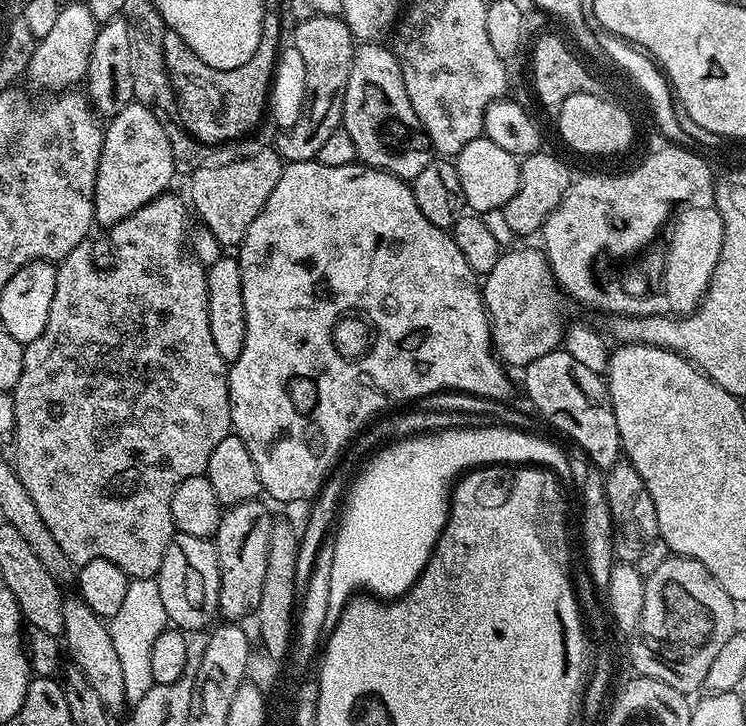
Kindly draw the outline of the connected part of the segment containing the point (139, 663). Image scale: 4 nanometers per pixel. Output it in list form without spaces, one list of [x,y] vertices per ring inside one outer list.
[[[129,579],[128,589],[122,601],[118,614],[107,621],[110,638],[114,638],[114,650],[118,654],[118,662],[122,665],[122,682],[124,683],[124,698],[129,705],[137,704],[146,690],[152,688],[150,674],[150,650],[154,650],[154,638],[169,627],[166,606],[162,606],[162,594],[158,594],[155,579]]]

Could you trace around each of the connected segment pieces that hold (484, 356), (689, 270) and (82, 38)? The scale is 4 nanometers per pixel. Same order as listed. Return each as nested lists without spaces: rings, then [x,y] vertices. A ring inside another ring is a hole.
[[[316,159],[294,162],[293,164],[285,163],[282,174],[278,178],[278,186],[274,186],[270,198],[266,198],[266,206],[262,206],[258,218],[254,218],[254,222],[250,222],[250,230],[246,230],[244,241],[238,245],[238,259],[240,261],[240,273],[242,274],[242,302],[246,310],[246,338],[242,346],[242,354],[238,354],[238,358],[231,361],[228,370],[230,414],[232,415],[232,426],[235,435],[240,437],[240,441],[244,443],[246,450],[250,450],[250,458],[254,458],[254,466],[258,470],[261,489],[265,493],[269,492],[276,500],[292,500],[288,502],[311,501],[329,477],[338,457],[349,447],[349,443],[356,439],[356,436],[381,414],[387,413],[397,406],[407,405],[407,400],[416,400],[419,396],[428,396],[431,392],[442,391],[443,388],[453,388],[456,392],[469,392],[472,396],[485,396],[488,400],[496,400],[499,396],[508,396],[512,392],[512,384],[508,381],[507,376],[509,373],[506,371],[500,357],[497,356],[495,348],[492,347],[492,323],[488,320],[488,312],[484,308],[484,293],[481,281],[478,279],[478,273],[470,266],[470,262],[466,262],[462,250],[458,250],[451,231],[434,226],[434,222],[430,222],[430,218],[426,218],[426,214],[422,214],[422,210],[418,210],[418,202],[412,193],[412,185],[407,180],[399,180],[397,176],[386,170],[378,170],[368,164],[359,162],[350,166],[322,166]]]
[[[702,194],[696,198],[686,198],[686,202],[675,209],[670,232],[671,228],[672,237],[664,252],[664,277],[660,280],[660,288],[664,292],[647,297],[647,311],[654,316],[675,314],[682,317],[687,316],[704,297],[714,274],[714,266],[718,266],[718,258],[722,254],[724,227],[718,214],[715,195]]]
[[[83,2],[65,3],[60,9],[55,25],[48,31],[46,38],[35,41],[35,48],[28,64],[27,79],[37,84],[37,89],[48,94],[55,94],[71,89],[85,79],[90,66],[90,50],[94,46],[94,38],[98,22],[94,14]]]

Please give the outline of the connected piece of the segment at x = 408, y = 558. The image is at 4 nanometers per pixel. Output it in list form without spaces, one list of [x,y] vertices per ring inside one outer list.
[[[439,431],[397,439],[381,447],[351,481],[338,520],[340,529],[336,540],[331,541],[325,633],[335,630],[345,604],[353,596],[365,592],[377,598],[395,598],[419,578],[448,521],[452,489],[458,479],[456,464],[452,464],[448,452],[452,452],[452,444],[440,440]]]

